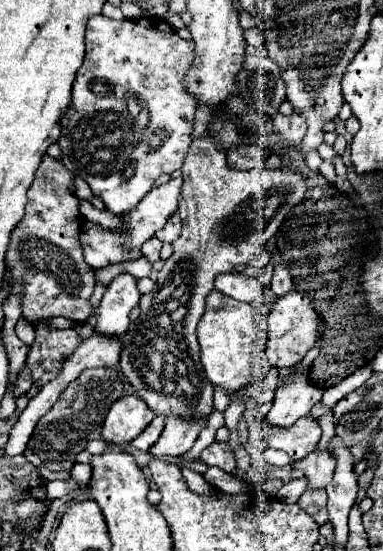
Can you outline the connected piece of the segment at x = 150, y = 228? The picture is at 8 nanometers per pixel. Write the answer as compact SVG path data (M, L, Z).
M171 178L167 184L155 186L149 194L145 194L145 198L129 212L123 214L123 222L125 228L117 228L117 230L109 230L103 228L101 224L95 222L83 222L83 228L79 232L79 242L85 254L85 262L89 264L91 270L99 270L105 266L113 266L113 264L123 264L129 260L137 260L141 258L141 246L155 236L157 230L161 230L167 222L167 218L177 212L177 204L179 204L179 194L181 194L181 178Z

